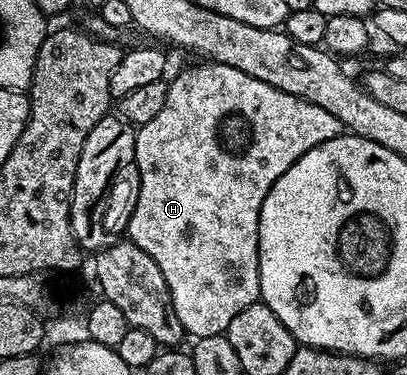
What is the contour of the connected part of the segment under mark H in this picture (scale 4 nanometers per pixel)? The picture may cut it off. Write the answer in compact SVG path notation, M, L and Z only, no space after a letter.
M204 61L200 67L190 67L182 71L174 80L169 80L168 97L164 101L164 109L152 117L136 131L136 149L134 150L134 163L138 167L138 200L134 203L134 212L131 213L129 242L134 243L156 265L160 265L160 273L164 273L164 281L168 281L170 290L170 306L172 314L180 317L180 325L187 336L194 339L203 339L213 335L224 335L228 325L232 325L232 317L236 313L244 313L244 309L251 307L260 299L260 261L258 260L258 226L260 225L260 209L264 205L264 197L276 185L278 178L284 174L295 161L308 149L316 149L329 139L335 139L343 134L344 128L328 109L320 109L320 105L312 105L300 97L292 97L292 93L284 93L264 81L256 81L256 77L248 77L240 69L232 65Z

